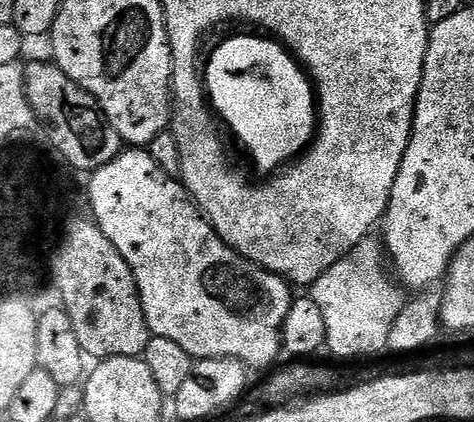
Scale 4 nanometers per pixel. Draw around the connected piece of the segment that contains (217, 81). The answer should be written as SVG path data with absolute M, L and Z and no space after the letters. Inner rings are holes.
M233 36L223 41L210 54L209 65L204 65L203 83L212 111L225 119L254 166L273 174L294 163L313 143L319 100L297 57L276 39L261 36Z

